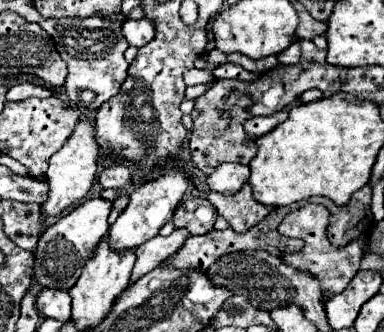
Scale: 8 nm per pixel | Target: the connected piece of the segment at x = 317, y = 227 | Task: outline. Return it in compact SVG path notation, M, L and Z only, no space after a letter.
M305 204L299 210L289 212L287 218L283 218L283 222L279 224L279 232L283 236L303 238L303 242L305 242L303 250L283 256L283 262L291 264L291 268L297 268L301 272L309 272L311 276L315 276L319 280L323 296L343 292L347 288L347 284L351 282L351 278L357 274L359 262L363 258L361 246L367 240L367 236L363 234L359 240L353 240L351 244L347 244L347 248L331 248L331 244L327 244L327 208L323 208L319 204Z

